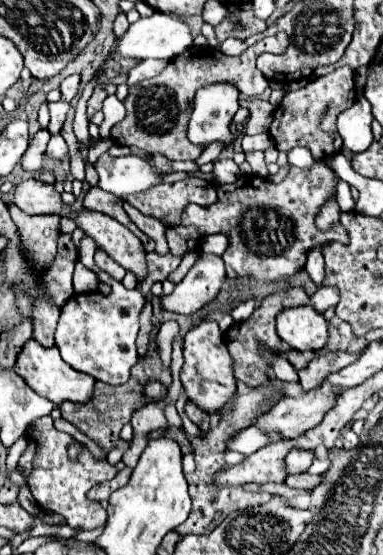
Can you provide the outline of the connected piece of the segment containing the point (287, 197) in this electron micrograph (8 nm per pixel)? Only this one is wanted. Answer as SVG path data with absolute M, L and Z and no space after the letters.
M317 164L317 168L309 170L291 168L279 184L259 176L239 176L233 184L215 184L215 190L219 196L217 204L207 208L187 204L181 214L181 224L195 226L201 236L229 236L229 246L223 254L227 276L251 274L259 280L275 280L299 272L313 246L331 240L341 244L349 242L343 226L337 224L329 232L319 232L313 224L321 204L335 192L333 172L327 164Z

